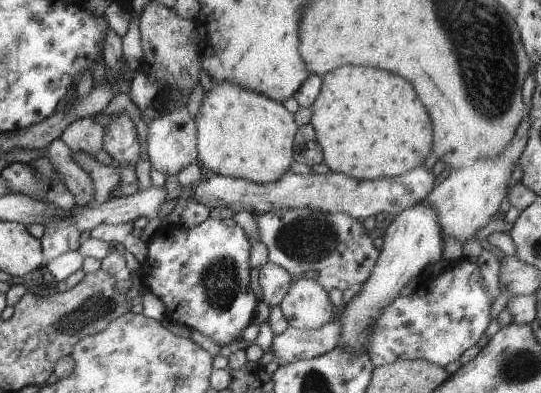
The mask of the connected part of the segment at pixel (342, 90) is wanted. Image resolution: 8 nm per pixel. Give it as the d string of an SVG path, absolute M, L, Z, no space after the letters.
M344 65L323 75L323 84L311 107L311 124L330 171L357 180L395 178L424 165L433 148L430 115L412 85L374 67Z

